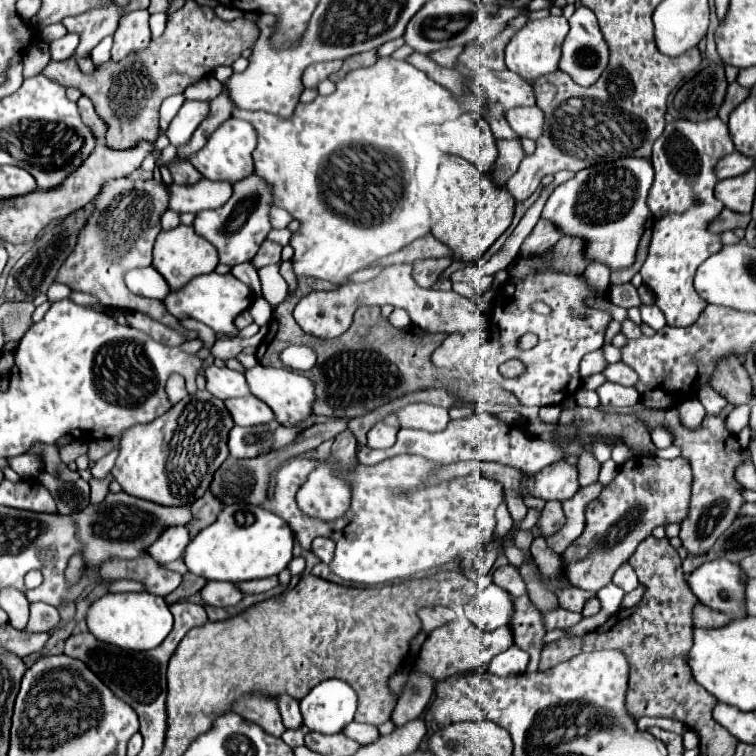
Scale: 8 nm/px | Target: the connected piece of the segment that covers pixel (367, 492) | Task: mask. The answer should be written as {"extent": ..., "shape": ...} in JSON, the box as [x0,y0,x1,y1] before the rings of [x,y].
{"extent":[261,455,503,585],"shape":[[[395,455],[375,465],[357,463],[351,473],[338,471],[337,476],[353,484],[349,513],[337,521],[305,517],[297,509],[295,493],[307,475],[323,463],[321,459],[305,457],[289,459],[289,463],[277,469],[273,497],[267,497],[261,507],[283,517],[305,551],[311,551],[311,541],[317,535],[333,539],[335,557],[329,569],[345,581],[379,585],[395,579],[411,579],[453,559],[465,559],[469,551],[493,539],[495,509],[503,503],[503,485],[481,475],[465,475],[431,485],[431,471],[443,465],[417,455]]]}

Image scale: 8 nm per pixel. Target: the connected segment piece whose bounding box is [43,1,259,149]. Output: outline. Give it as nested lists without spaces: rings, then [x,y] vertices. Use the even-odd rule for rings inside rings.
[[[185,3],[175,15],[169,17],[163,37],[153,39],[145,51],[131,53],[121,63],[109,61],[95,69],[93,75],[83,75],[73,57],[65,61],[51,61],[43,73],[63,87],[77,87],[83,95],[93,99],[97,113],[109,123],[107,145],[113,149],[127,149],[141,139],[155,141],[159,137],[157,113],[163,99],[183,93],[187,85],[207,77],[219,65],[233,65],[241,51],[253,47],[257,41],[257,25],[247,19],[223,21],[211,7]],[[141,81],[149,81],[147,97],[141,99]]]

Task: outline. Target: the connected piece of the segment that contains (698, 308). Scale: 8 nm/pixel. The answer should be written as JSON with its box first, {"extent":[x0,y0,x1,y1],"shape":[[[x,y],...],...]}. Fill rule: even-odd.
{"extent":[639,117,735,327],"shape":[[[719,117],[709,121],[675,119],[667,123],[663,135],[653,145],[655,181],[647,201],[653,213],[653,239],[639,273],[643,283],[655,293],[657,307],[665,313],[667,325],[671,327],[695,323],[707,305],[693,287],[693,275],[707,257],[723,247],[719,237],[707,231],[711,219],[723,209],[723,203],[713,195],[717,183],[713,167],[721,157],[733,151],[735,147],[727,125],[719,121]]]}

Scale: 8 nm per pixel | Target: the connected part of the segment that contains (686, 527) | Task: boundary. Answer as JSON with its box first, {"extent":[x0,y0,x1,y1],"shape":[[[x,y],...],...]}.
{"extent":[633,405,743,555],"shape":[[[727,405],[727,409],[721,415],[707,415],[703,419],[701,427],[695,429],[695,431],[689,431],[679,423],[679,411],[677,409],[669,409],[667,413],[661,413],[661,415],[649,413],[647,409],[633,413],[639,421],[645,423],[645,427],[649,431],[653,431],[655,427],[661,427],[661,425],[665,429],[669,429],[671,435],[673,435],[673,445],[681,449],[681,457],[687,459],[691,469],[693,469],[691,511],[689,511],[689,517],[681,523],[681,533],[679,533],[683,549],[689,555],[707,553],[713,547],[713,543],[719,539],[719,535],[735,521],[737,511],[743,503],[743,497],[739,493],[741,485],[733,477],[735,467],[743,459],[743,449],[741,449],[737,437],[731,435],[723,425],[723,419],[731,409],[733,409],[733,405]]]}

